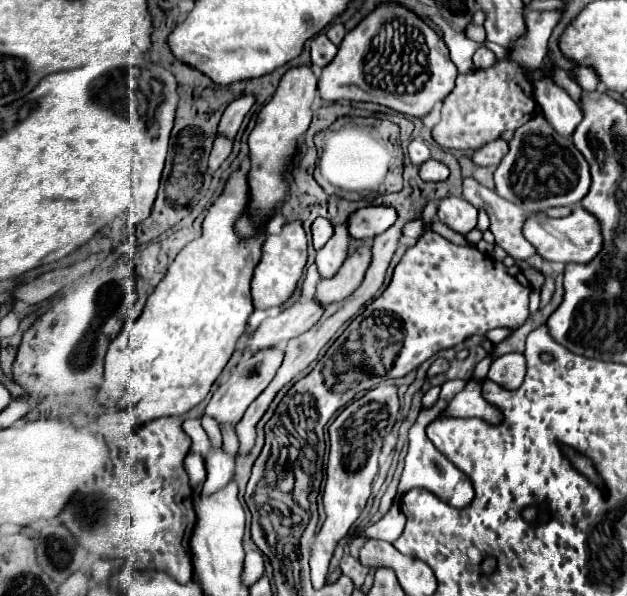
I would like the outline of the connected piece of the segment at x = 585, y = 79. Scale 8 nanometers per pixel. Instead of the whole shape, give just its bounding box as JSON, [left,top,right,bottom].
[572,69,598,91]

